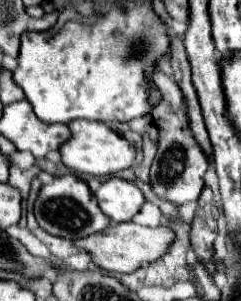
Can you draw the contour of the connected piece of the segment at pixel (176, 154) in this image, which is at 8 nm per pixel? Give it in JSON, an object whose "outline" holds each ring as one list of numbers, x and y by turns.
{"outline":[[167,57,159,59,159,65,152,71,151,78,163,95,161,103,151,113,151,117,159,129,157,157,151,167,151,175,153,175,151,187,159,197,163,197,175,205,183,205,187,201,197,201,197,197,201,195,201,189,203,189,203,175,209,169,209,159,189,129,189,119,185,113,185,97,183,97,179,85,175,83,175,77]]}

